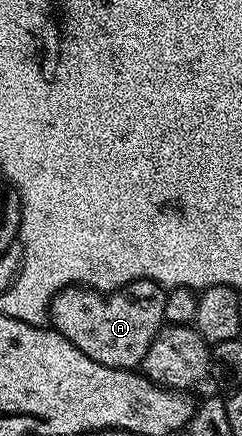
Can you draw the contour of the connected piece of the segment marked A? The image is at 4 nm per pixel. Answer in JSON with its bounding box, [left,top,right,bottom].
[50,280,166,370]

